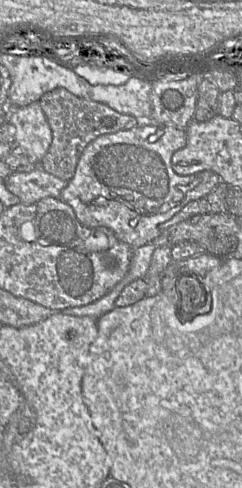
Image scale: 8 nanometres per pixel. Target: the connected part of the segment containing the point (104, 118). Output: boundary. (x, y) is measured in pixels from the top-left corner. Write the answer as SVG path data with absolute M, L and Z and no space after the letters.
M62 87L45 93L39 104L52 131L51 145L39 166L65 181L72 179L78 160L89 143L99 136L129 130L139 124L131 115L118 113L105 104L75 96Z

